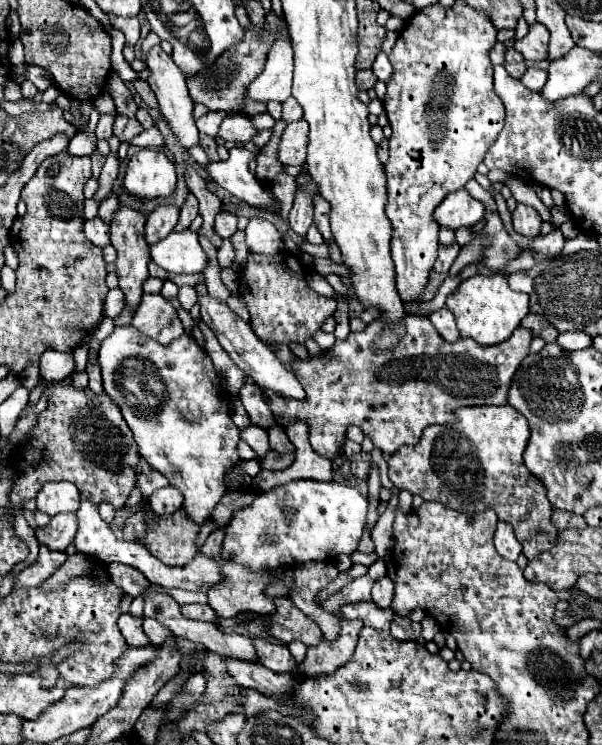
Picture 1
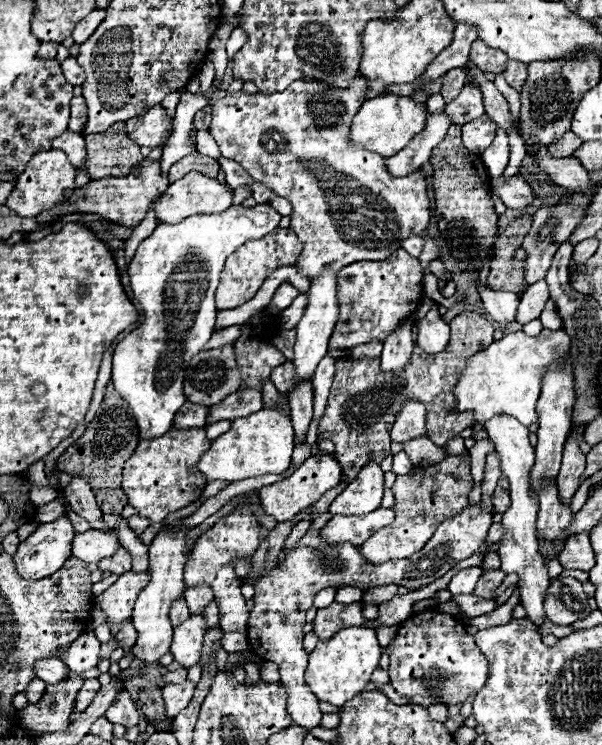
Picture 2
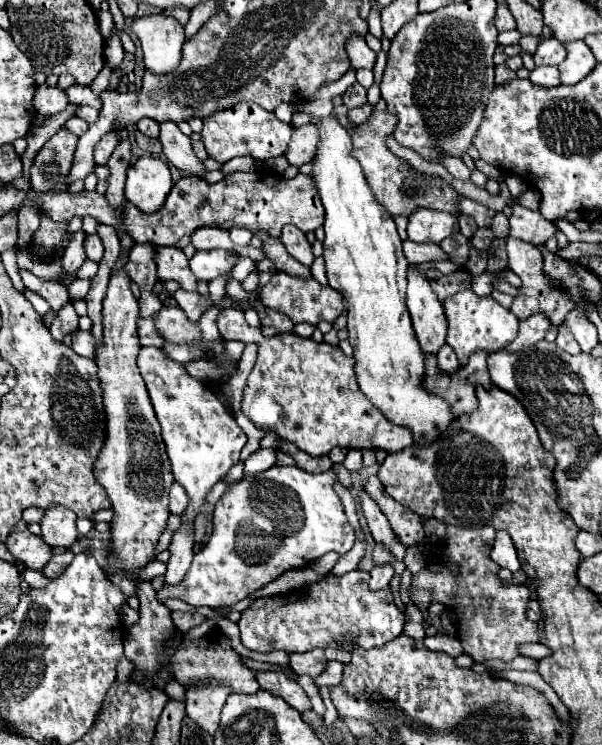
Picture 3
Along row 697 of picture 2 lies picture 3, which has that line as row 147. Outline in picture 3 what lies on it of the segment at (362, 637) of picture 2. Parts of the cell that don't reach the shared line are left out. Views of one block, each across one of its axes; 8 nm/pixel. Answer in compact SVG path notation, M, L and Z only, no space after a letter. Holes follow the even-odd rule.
M334 114L318 118L316 122L320 142L312 158L312 178L318 188L318 196L326 210L326 238L324 238L324 260L328 284L338 290L348 300L348 340L354 348L356 358L356 376L360 390L370 398L370 402L382 410L382 414L400 426L406 426L414 434L414 444L428 444L438 438L448 424L452 422L450 406L440 396L434 396L422 388L424 376L424 352L418 346L418 340L412 330L410 314L406 308L406 270L408 260L402 252L402 240L396 232L394 220L386 214L386 208L372 196L372 190L366 182L362 166L352 156L352 136L340 126Z

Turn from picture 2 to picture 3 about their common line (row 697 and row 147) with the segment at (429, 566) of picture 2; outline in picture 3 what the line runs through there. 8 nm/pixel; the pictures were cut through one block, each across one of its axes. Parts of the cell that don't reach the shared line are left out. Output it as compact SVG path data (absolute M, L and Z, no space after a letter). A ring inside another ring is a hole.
M304 124L292 130L292 140L286 150L286 158L290 166L302 166L308 164L314 156L314 144L318 144L318 132L314 124Z

